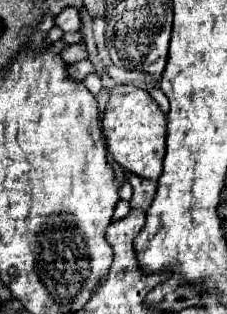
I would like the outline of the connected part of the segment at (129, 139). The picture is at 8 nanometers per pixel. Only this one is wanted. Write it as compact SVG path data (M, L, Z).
M118 85L110 91L110 101L102 115L102 133L110 157L124 171L152 181L160 177L166 153L166 115L144 89L136 85Z

